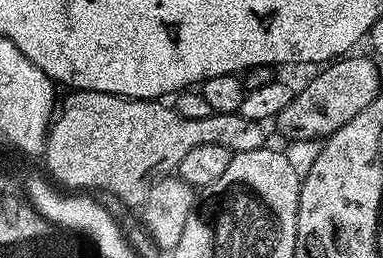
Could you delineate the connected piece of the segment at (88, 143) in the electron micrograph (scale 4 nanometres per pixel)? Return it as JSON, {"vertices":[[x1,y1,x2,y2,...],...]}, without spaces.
{"vertices":[[73,90,68,93,69,97,62,99,59,104,59,111,54,115,49,125,49,136,45,139,45,151,43,153,43,161,45,160,44,171,62,189,65,190,91,190,87,188,98,188,101,192,110,192,113,196,118,196,125,204,135,204,141,206,145,201,146,189,149,188,154,181,160,180,162,176,168,176,176,173,179,162,183,162,183,157,187,155,195,146,227,146,227,150,234,154,238,152,246,152,247,150,259,150,266,147,267,140,265,140,266,125,259,120,252,120,251,118,243,118,240,112,232,112,231,114,213,113,207,118,183,118,177,112,176,107,167,105,168,103,158,100,133,100,129,96,116,96,115,94,107,94,106,92,83,92,80,90]]}

